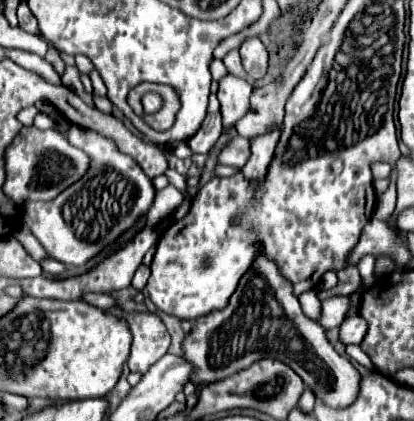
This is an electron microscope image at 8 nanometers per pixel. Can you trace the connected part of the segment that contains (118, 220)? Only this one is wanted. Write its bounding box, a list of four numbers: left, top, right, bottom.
[26,124,156,266]

